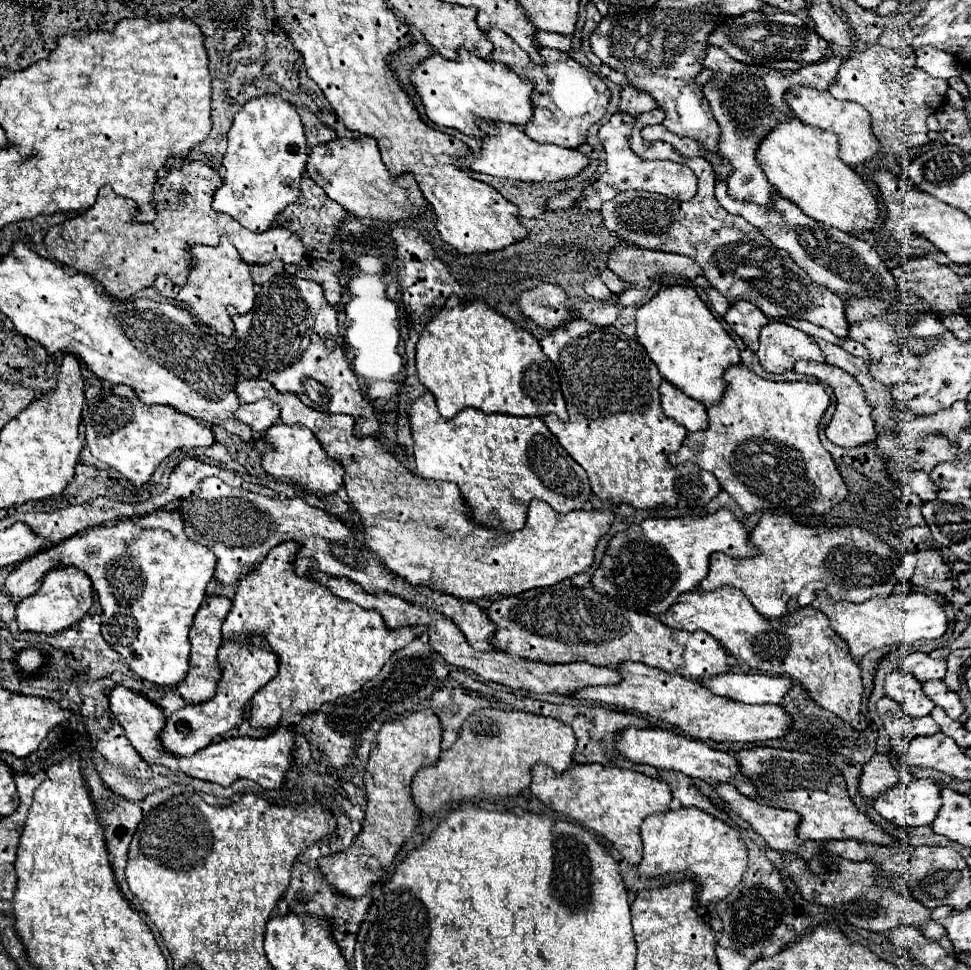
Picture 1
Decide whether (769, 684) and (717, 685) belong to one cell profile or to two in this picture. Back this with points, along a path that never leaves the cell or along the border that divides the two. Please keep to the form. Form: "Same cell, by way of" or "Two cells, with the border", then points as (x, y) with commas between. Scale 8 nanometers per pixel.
Same cell, by way of (749, 685)

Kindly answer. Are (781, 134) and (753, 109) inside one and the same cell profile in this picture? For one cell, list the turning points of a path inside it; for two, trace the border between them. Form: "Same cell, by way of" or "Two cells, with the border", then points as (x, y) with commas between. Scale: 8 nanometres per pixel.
Two cells, with the border (777, 192), (771, 186), (767, 175), (762, 171), (760, 162), (756, 159), (756, 149), (769, 130), (772, 130), (780, 121), (787, 121), (795, 116)

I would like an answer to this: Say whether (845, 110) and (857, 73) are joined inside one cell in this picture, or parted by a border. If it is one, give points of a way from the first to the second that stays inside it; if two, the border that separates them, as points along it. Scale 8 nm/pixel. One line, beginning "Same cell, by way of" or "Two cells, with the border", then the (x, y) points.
Two cells, with the border (828, 90), (836, 99), (859, 103), (861, 108), (868, 111), (869, 118), (871, 119), (872, 135), (879, 143), (881, 152)

